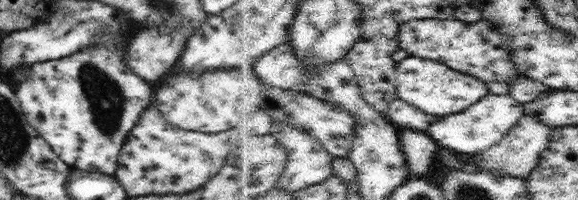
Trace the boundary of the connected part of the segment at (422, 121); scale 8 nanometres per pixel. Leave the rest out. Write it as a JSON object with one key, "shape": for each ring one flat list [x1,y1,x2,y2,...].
{"shape":[[399,98,390,107,389,119,401,130,405,128,429,132,436,118,420,107]]}

